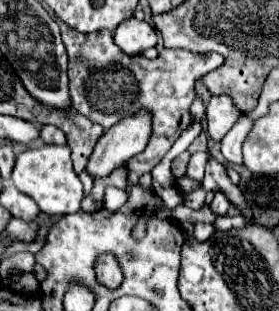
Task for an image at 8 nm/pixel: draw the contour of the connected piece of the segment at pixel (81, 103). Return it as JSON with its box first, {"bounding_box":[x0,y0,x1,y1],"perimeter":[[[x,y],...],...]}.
{"bounding_box":[57,19,223,183],"perimeter":[[[57,19],[57,21],[59,21],[61,37],[63,37],[63,43],[67,47],[67,55],[69,55],[69,91],[71,91],[71,99],[73,99],[75,109],[81,115],[91,119],[93,123],[103,125],[105,129],[113,127],[115,123],[119,123],[119,119],[123,119],[127,115],[133,115],[139,109],[149,109],[151,115],[153,115],[153,133],[151,133],[149,145],[145,147],[145,151],[141,155],[133,157],[133,165],[129,165],[129,183],[137,183],[143,173],[151,171],[165,157],[165,153],[177,141],[181,131],[185,131],[191,125],[193,117],[189,113],[189,107],[195,99],[193,85],[195,85],[197,79],[201,79],[209,71],[223,65],[223,57],[219,53],[203,53],[201,55],[201,53],[183,51],[183,49],[163,49],[157,55],[157,59],[151,59],[151,61],[143,55],[129,57],[113,43],[113,35],[109,31],[99,31],[99,33],[85,35],[85,33],[79,33],[79,31],[67,27],[61,19]]]}

